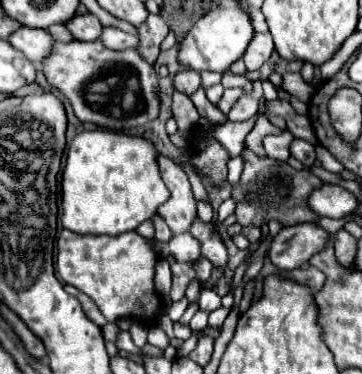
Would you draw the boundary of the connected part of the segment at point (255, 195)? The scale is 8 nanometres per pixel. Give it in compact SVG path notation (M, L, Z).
M243 150L241 156L245 158L245 170L239 184L233 186L233 198L237 202L235 214L241 226L261 226L263 222L269 222L273 218L279 220L283 226L317 220L317 214L311 212L305 202L309 192L323 184L317 176L307 170L293 172L289 164L271 158L257 158L251 150Z

